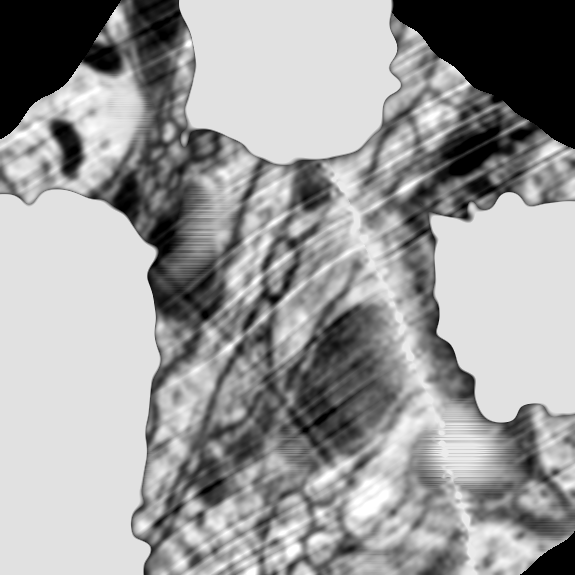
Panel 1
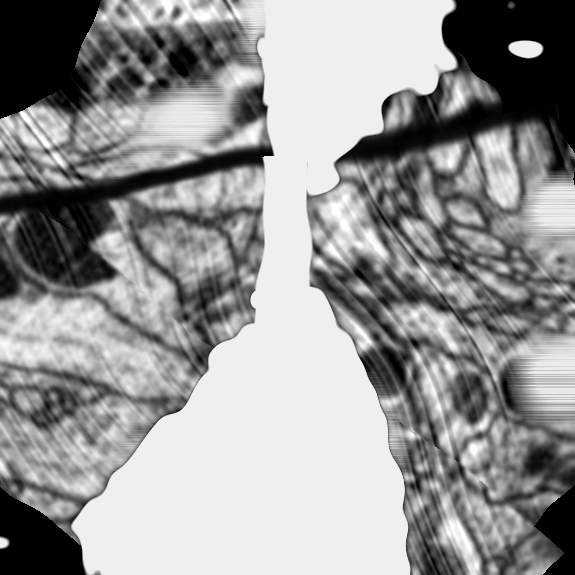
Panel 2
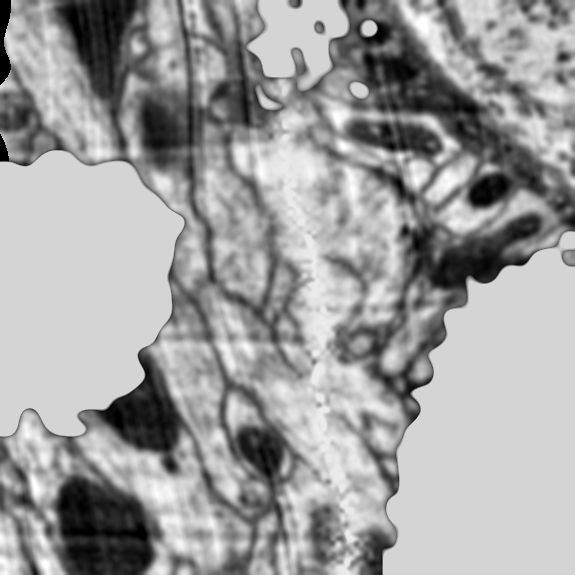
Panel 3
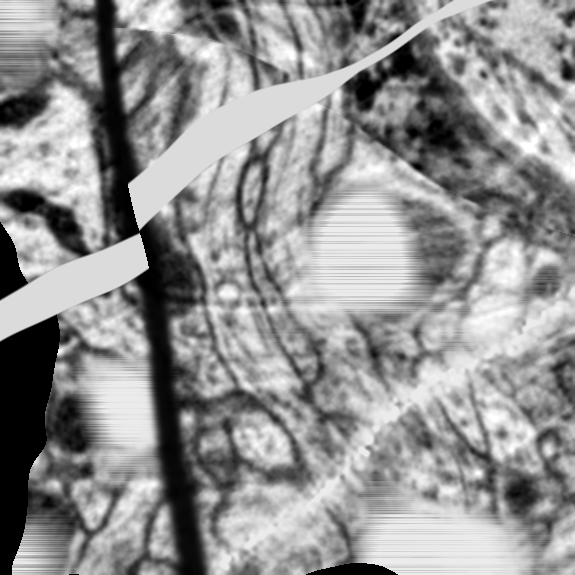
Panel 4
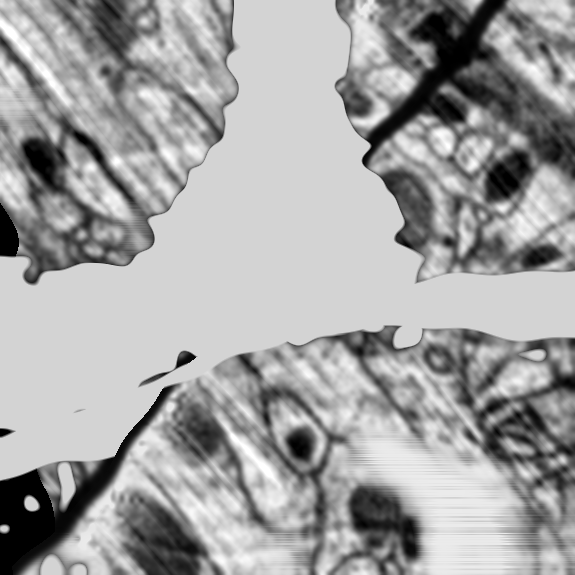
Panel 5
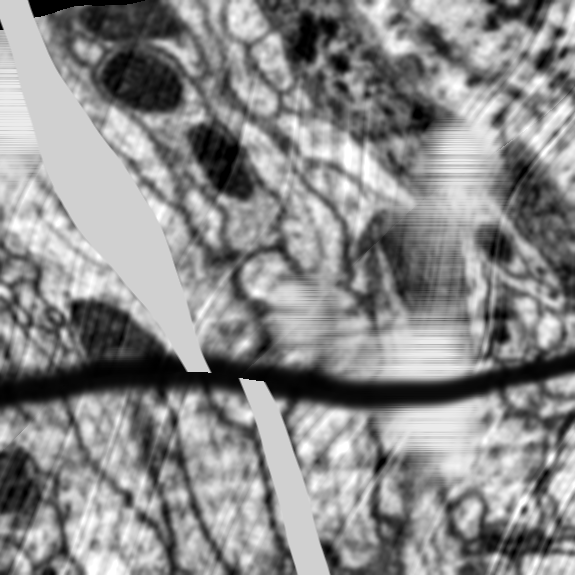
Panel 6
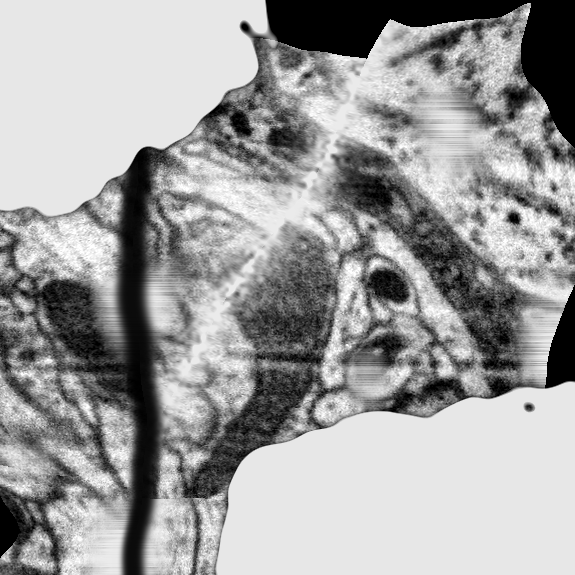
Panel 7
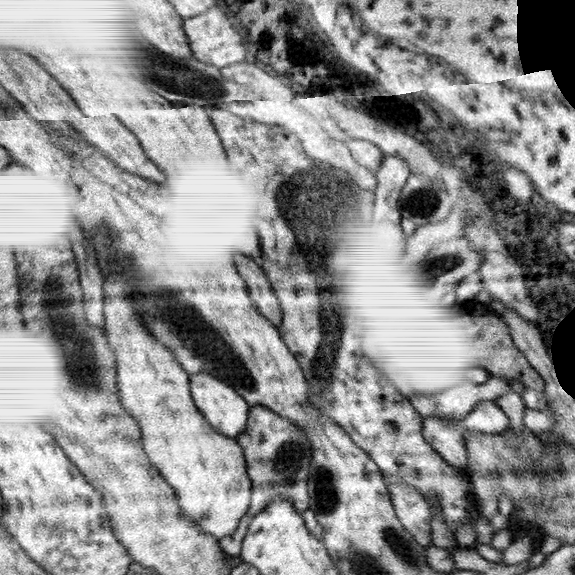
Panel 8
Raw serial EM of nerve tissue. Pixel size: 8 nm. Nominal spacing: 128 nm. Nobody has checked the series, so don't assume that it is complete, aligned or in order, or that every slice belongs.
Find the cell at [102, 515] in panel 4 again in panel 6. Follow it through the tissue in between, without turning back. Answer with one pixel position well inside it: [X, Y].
[40, 531]

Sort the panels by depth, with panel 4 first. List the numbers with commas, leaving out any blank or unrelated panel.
4, 1, 6, 7, 8, 5, 3, 2

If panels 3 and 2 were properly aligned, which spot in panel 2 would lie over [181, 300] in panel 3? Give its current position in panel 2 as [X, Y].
[175, 338]

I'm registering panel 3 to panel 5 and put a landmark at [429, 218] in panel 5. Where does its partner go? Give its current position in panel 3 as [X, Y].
[396, 240]

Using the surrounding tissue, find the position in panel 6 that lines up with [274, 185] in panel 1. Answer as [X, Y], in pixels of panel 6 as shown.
[198, 208]

